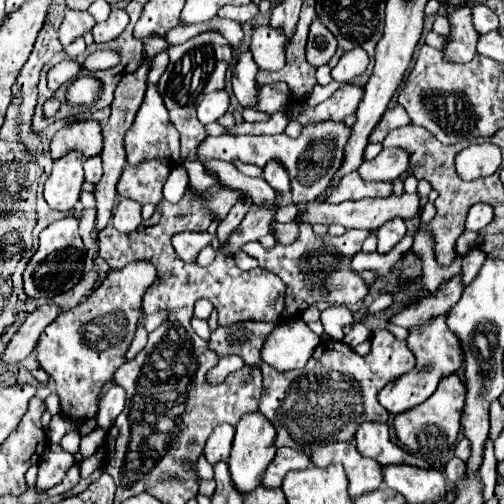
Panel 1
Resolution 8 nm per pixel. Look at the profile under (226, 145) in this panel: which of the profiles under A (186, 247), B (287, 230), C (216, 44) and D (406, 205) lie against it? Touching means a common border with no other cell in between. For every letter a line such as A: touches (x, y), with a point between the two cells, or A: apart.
A: apart
B: apart
C: touches (197, 147)
D: touches (309, 202)

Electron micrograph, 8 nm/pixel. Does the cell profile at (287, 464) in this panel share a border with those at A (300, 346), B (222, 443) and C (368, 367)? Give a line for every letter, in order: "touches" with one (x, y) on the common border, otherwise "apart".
A: apart
B: apart
C: touches (293, 448)

